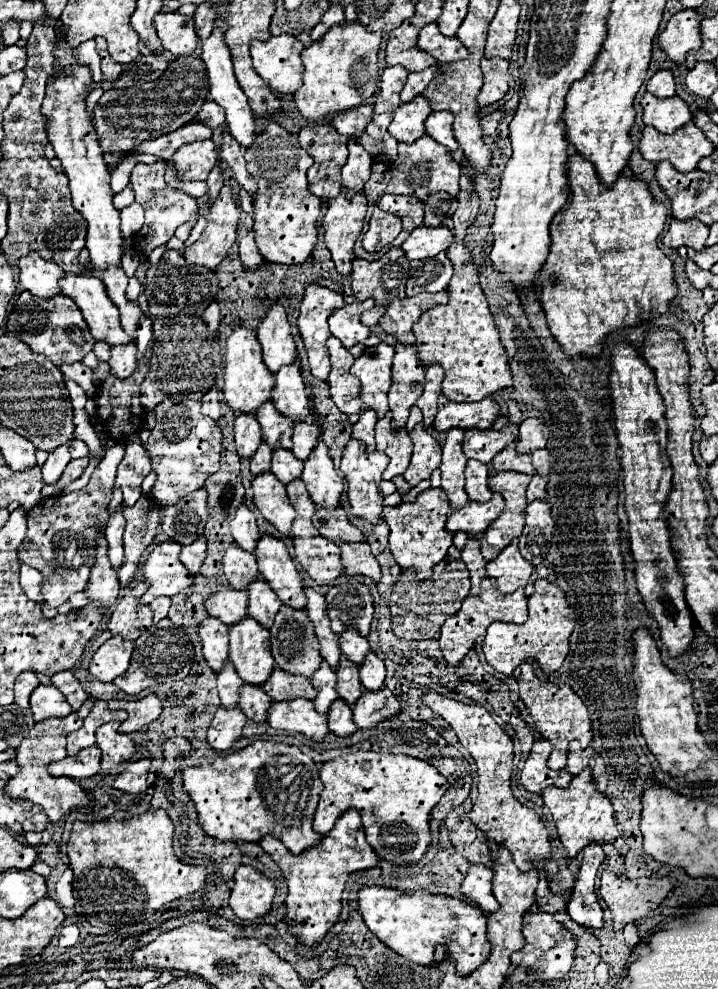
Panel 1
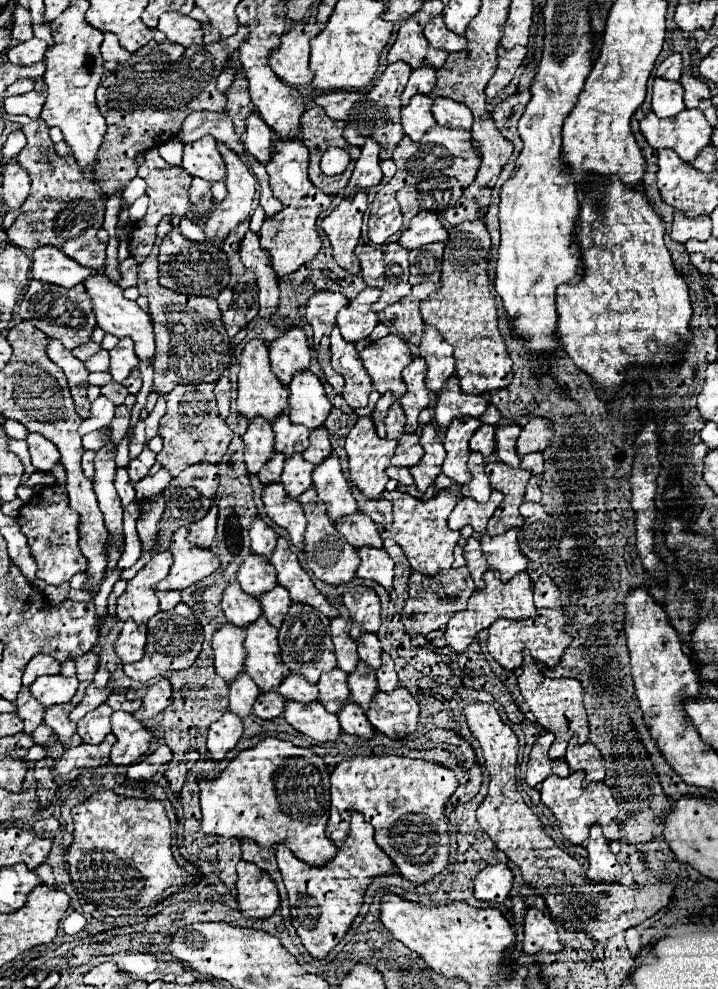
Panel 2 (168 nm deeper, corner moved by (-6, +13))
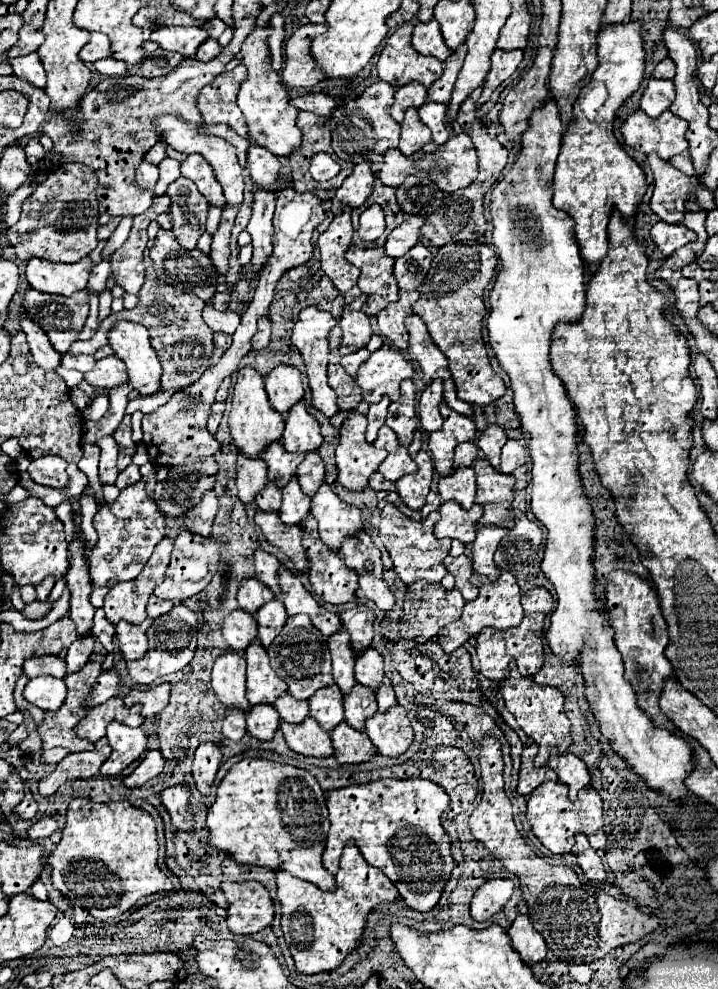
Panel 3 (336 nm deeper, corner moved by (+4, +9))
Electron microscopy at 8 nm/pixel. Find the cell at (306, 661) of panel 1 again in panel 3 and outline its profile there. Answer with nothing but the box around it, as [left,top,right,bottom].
[268,615,334,701]

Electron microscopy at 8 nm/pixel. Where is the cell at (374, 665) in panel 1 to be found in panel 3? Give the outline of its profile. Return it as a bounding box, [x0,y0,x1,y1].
[376,677,396,713]

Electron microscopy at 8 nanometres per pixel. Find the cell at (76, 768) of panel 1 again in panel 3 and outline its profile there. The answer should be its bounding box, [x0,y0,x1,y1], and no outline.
[38,745,110,797]

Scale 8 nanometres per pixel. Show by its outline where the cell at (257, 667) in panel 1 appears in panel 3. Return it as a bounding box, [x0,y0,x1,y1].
[246,641,286,705]

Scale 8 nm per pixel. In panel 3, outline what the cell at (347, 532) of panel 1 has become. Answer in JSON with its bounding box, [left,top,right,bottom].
[340,531,382,577]

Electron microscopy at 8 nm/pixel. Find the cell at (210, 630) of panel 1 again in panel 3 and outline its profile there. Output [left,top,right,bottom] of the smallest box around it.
[212,651,250,711]

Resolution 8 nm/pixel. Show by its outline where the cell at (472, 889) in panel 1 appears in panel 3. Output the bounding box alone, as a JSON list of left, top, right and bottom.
[470,879,514,921]

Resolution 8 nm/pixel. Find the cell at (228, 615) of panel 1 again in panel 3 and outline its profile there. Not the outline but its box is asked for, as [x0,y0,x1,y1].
[222,609,258,653]

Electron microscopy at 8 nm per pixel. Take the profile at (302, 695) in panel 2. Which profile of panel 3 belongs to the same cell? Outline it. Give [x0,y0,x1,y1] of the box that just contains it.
[274,693,308,725]

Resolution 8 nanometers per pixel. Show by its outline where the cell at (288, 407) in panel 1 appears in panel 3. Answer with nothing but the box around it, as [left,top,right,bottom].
[282,401,322,453]

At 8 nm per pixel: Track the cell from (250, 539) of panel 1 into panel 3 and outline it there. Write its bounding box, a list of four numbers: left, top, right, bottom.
[254,547,280,595]

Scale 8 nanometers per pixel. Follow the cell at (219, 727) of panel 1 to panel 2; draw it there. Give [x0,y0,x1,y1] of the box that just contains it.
[208,709,244,761]

